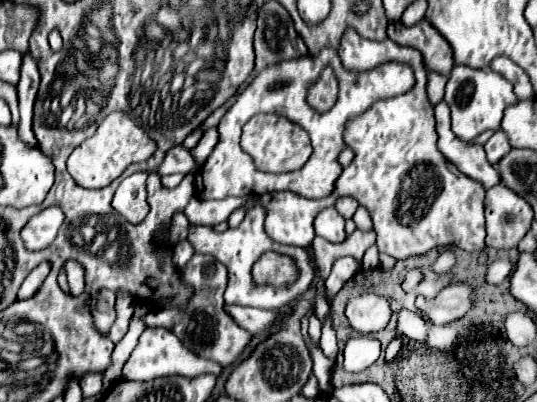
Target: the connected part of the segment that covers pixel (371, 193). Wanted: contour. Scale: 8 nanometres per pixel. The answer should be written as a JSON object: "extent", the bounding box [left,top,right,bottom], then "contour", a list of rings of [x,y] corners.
{"extent":[262,30,484,260],"contour":[[[348,30],[342,36],[342,44],[338,48],[338,54],[342,58],[342,64],[348,66],[350,70],[372,70],[378,64],[384,62],[404,62],[410,64],[414,74],[416,74],[416,84],[400,96],[380,100],[376,102],[368,112],[362,116],[356,116],[348,122],[348,136],[346,144],[354,150],[354,162],[342,172],[342,176],[336,182],[336,190],[322,198],[322,200],[308,200],[302,196],[294,196],[294,192],[274,192],[274,194],[264,194],[262,196],[262,206],[268,210],[266,216],[266,232],[272,240],[281,244],[292,244],[292,246],[310,246],[311,240],[316,236],[314,231],[314,218],[318,212],[324,208],[330,208],[336,204],[338,198],[350,196],[358,200],[360,206],[364,206],[370,212],[370,218],[374,222],[376,230],[376,244],[378,250],[384,254],[390,254],[396,260],[404,260],[410,256],[420,256],[430,252],[432,248],[444,248],[444,246],[456,246],[466,252],[480,252],[484,250],[484,186],[462,172],[454,168],[446,160],[446,156],[436,148],[436,120],[434,120],[434,106],[428,100],[426,94],[426,66],[422,62],[422,56],[414,48],[398,46],[392,40],[364,40],[358,36],[354,30]]]}

